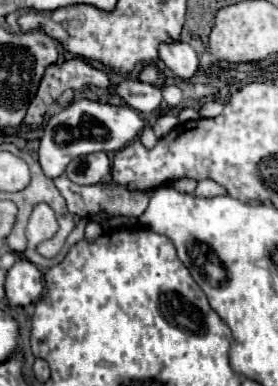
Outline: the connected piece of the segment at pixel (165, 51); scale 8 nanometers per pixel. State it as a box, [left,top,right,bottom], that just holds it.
[159,42,197,78]

